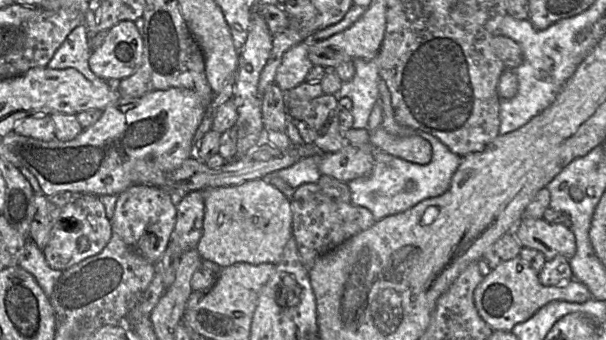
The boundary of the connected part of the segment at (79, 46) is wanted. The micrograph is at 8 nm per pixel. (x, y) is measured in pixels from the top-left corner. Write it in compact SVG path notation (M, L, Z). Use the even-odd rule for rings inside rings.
M85 24L74 28L56 50L46 67L49 69L74 68L90 81L101 79L89 67L92 50L87 44L87 31Z

